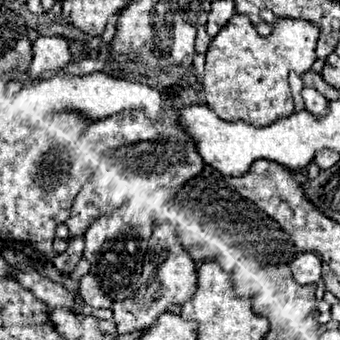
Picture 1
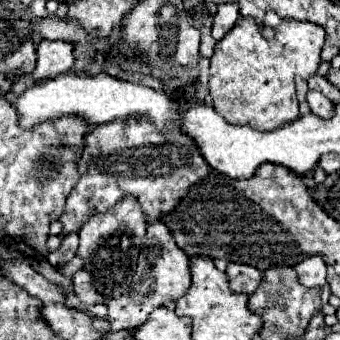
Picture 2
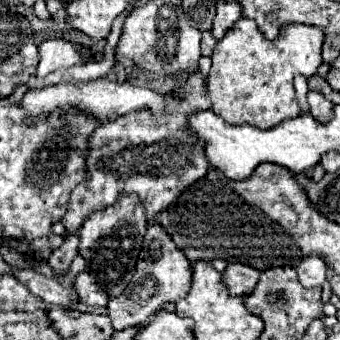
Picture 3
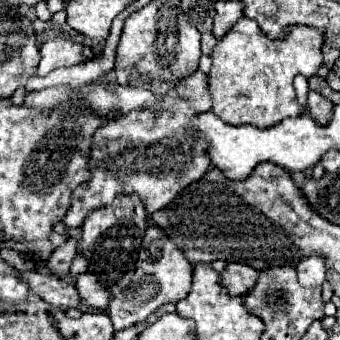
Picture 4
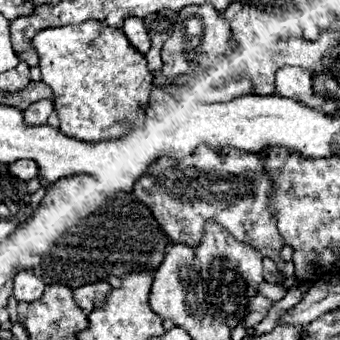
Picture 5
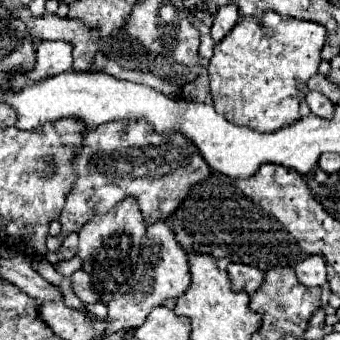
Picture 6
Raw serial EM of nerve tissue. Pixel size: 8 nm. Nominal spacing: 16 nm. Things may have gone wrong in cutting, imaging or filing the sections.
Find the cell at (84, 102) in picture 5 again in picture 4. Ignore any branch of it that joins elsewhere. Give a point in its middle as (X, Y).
(251, 83)

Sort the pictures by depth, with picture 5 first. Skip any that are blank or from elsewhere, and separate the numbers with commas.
5, 6, 2, 1, 3, 4

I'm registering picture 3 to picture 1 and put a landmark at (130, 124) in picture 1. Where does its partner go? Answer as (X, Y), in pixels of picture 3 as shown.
(135, 127)

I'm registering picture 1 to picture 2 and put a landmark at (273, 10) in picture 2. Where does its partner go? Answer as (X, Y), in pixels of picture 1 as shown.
(268, 7)

